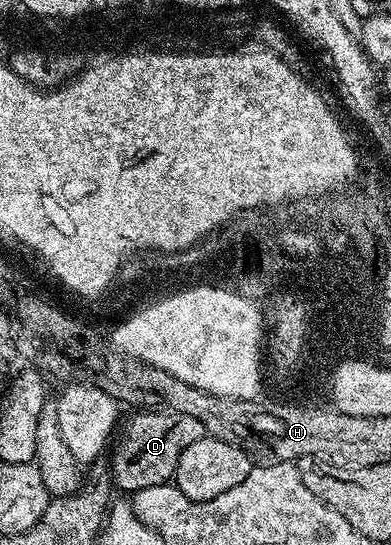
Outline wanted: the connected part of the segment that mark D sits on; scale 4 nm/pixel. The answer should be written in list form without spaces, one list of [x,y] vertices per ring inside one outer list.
[[[138,413],[126,423],[122,440],[115,442],[114,456],[110,459],[109,478],[113,486],[127,493],[143,491],[152,485],[169,483],[180,461],[180,453],[195,441],[207,438],[204,425],[188,413]]]

